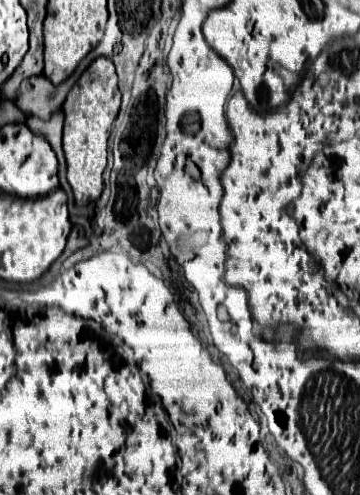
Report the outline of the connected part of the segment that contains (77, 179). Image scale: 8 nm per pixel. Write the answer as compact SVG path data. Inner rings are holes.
M97 57L89 69L79 77L79 81L69 91L63 111L65 111L65 127L63 127L63 151L67 161L67 181L73 189L77 205L87 205L99 199L103 189L103 171L107 167L107 139L111 125L119 113L121 93L117 89L117 73L115 65L107 57Z

